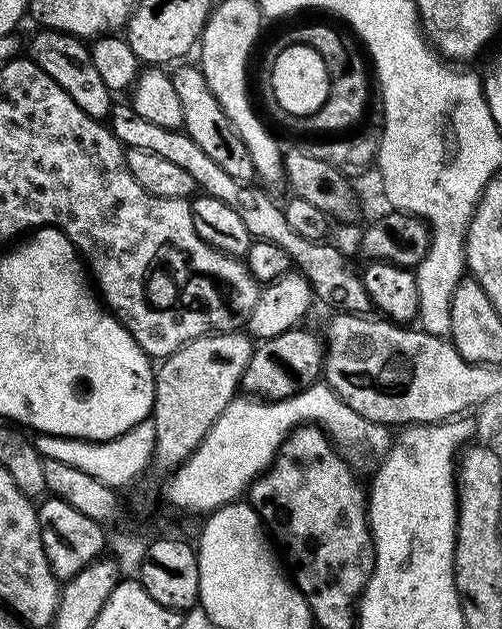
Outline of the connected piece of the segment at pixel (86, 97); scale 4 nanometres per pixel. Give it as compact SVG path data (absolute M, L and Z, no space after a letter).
M45 28L37 31L39 34L30 42L29 61L34 62L41 70L48 72L88 116L99 120L109 119L112 109L112 91L108 84L104 84L104 79L100 77L100 72L96 69L96 64L92 64L89 45L83 39L74 37L73 34L65 34L63 30L48 30Z

